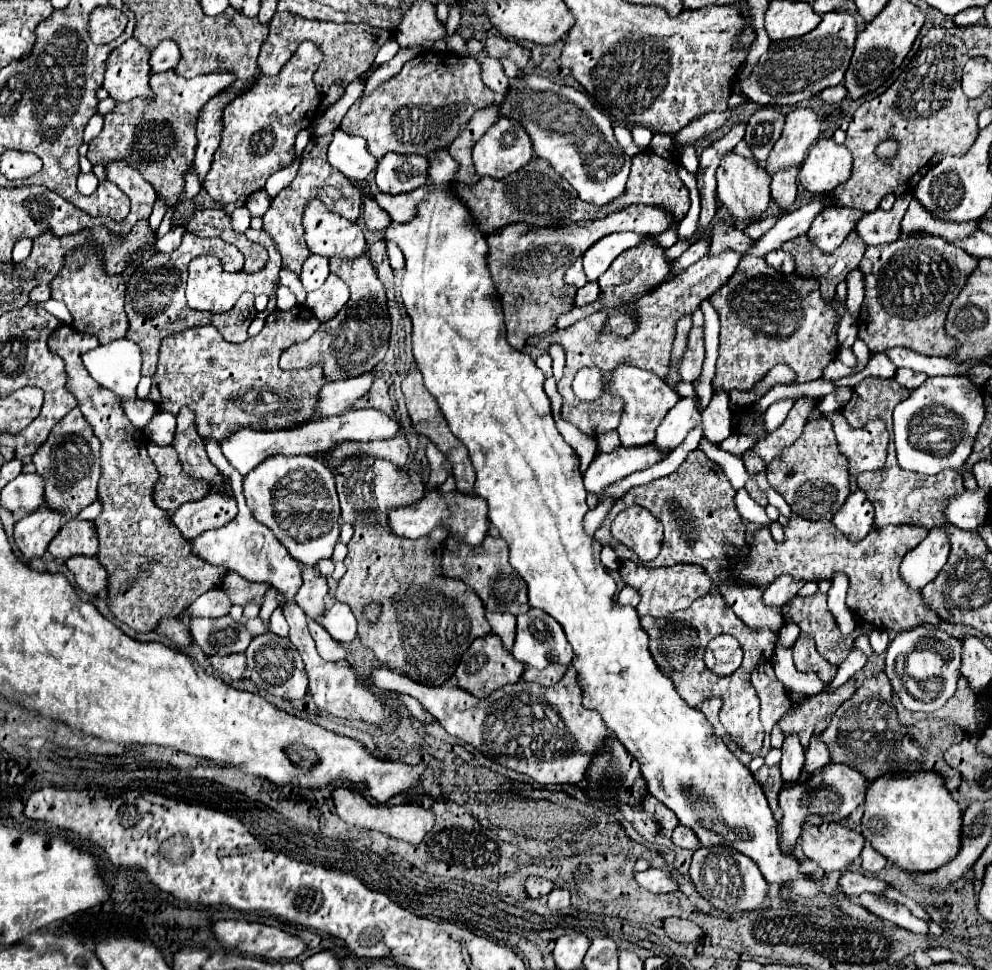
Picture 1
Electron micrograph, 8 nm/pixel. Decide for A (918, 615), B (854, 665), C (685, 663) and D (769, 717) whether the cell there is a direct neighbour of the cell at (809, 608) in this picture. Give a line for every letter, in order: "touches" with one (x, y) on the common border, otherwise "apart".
A: touches (865, 618)
B: touches (846, 656)
C: apart
D: apart

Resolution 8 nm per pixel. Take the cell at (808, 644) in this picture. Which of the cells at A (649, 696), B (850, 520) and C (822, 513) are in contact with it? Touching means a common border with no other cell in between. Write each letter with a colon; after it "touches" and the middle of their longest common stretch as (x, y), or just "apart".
A: apart
B: apart
C: apart

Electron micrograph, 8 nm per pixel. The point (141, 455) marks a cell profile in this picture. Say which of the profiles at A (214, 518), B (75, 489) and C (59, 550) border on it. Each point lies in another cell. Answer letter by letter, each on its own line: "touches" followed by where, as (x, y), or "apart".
A: touches (178, 529)
B: touches (99, 448)
C: touches (97, 537)

